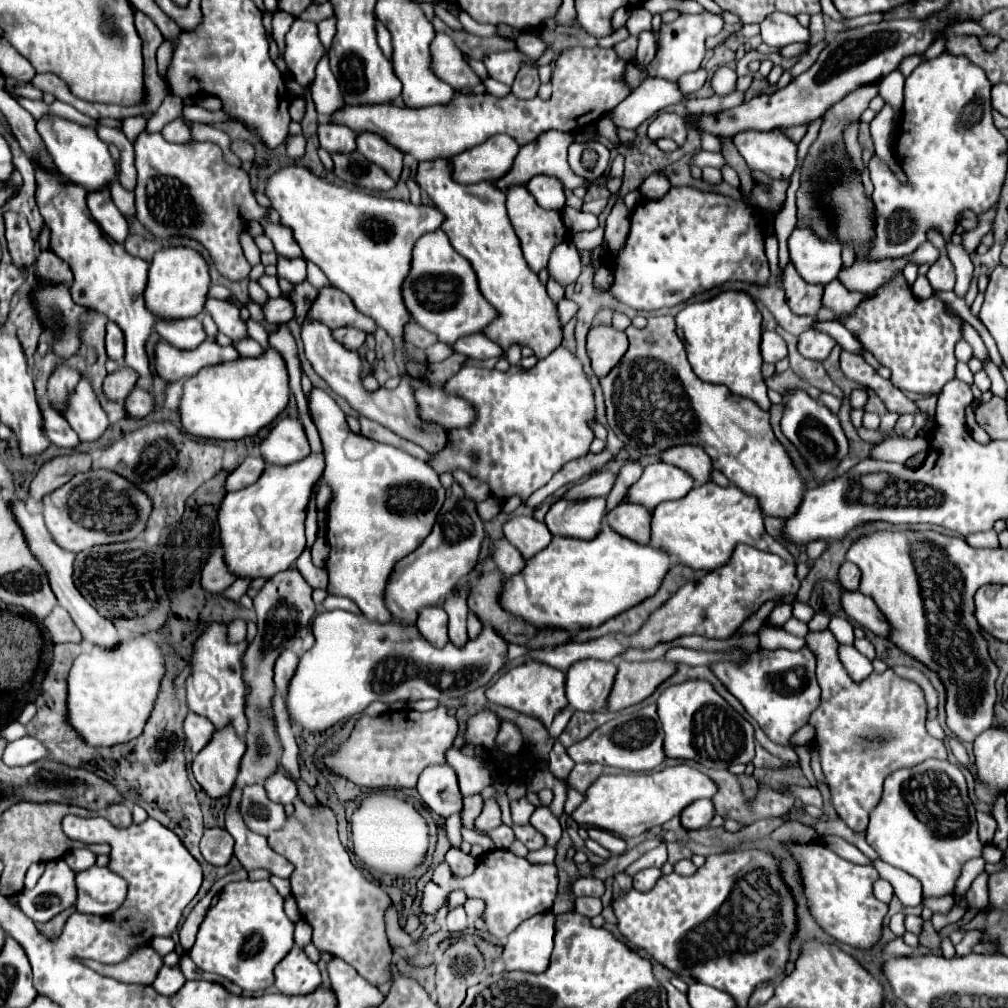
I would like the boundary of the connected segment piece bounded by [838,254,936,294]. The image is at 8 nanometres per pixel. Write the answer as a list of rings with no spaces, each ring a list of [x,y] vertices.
[[[912,254],[912,258],[902,258],[902,260],[878,260],[878,262],[860,262],[856,260],[850,268],[842,268],[838,274],[838,280],[854,292],[862,292],[862,294],[870,294],[872,290],[876,290],[876,286],[882,286],[888,278],[892,278],[892,274],[904,270],[904,266],[908,262],[916,262],[916,264],[932,264],[936,256],[932,254]]]

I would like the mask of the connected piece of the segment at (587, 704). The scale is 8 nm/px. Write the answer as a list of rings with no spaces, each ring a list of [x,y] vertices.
[[[576,662],[566,672],[568,704],[580,712],[602,712],[612,692],[616,672],[618,668],[612,662]]]

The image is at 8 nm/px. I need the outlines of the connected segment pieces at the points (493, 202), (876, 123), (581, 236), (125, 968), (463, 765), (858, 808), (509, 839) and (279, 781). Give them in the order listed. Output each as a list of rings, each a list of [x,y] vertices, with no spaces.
[[[444,158],[420,162],[416,182],[446,214],[442,230],[450,238],[454,250],[472,264],[482,296],[498,312],[496,320],[492,320],[492,324],[488,324],[482,334],[496,342],[504,352],[512,344],[518,344],[520,348],[532,348],[538,360],[554,352],[562,342],[562,324],[558,320],[558,310],[550,300],[544,284],[538,280],[538,274],[532,272],[528,268],[528,262],[524,260],[520,240],[506,214],[506,196],[502,192],[496,192],[496,186],[492,186],[492,182],[454,182],[452,164]]]
[[[884,106],[876,118],[870,122],[870,136],[874,142],[874,150],[880,158],[886,162],[892,162],[892,148],[890,148],[890,136],[892,136],[892,124],[894,124],[894,108]]]
[[[596,228],[596,230],[590,230],[590,232],[574,234],[574,244],[580,252],[586,252],[586,250],[592,250],[592,248],[600,246],[602,238],[604,238],[604,228]]]
[[[138,946],[118,964],[100,964],[92,960],[86,960],[84,964],[118,982],[148,986],[154,982],[158,970],[162,968],[162,956],[156,954],[150,946]]]
[[[452,746],[446,752],[446,764],[450,764],[456,770],[460,790],[464,796],[480,794],[488,784],[492,784],[494,772],[496,772],[492,764],[482,762],[472,756],[464,756],[460,752],[460,748],[456,748],[456,746]]]
[[[828,628],[822,632],[809,631],[805,639],[816,654],[818,660],[816,674],[818,674],[818,684],[822,688],[820,704],[808,718],[808,724],[814,726],[816,730],[812,738],[812,746],[820,754],[820,766],[828,780],[836,814],[848,824],[850,830],[864,832],[868,826],[868,814],[872,806],[876,806],[882,794],[882,784],[886,776],[898,768],[916,766],[928,758],[946,758],[946,746],[942,740],[936,740],[926,732],[924,722],[928,710],[926,710],[924,694],[918,686],[914,686],[914,682],[898,678],[890,668],[882,674],[872,672],[862,682],[854,682],[844,670],[842,662],[838,660],[839,643],[834,640],[834,635]]]
[[[500,826],[500,828],[496,828],[496,830],[490,831],[481,831],[478,828],[474,828],[476,832],[479,834],[486,834],[486,836],[490,836],[492,838],[492,842],[496,844],[496,848],[510,848],[510,844],[514,842],[514,832],[512,832],[512,828],[508,828],[508,826]]]
[[[282,772],[272,774],[272,778],[268,778],[268,780],[264,782],[264,788],[266,788],[268,798],[270,798],[272,802],[280,802],[280,804],[284,804],[284,806],[286,806],[286,804],[292,804],[292,800],[294,800],[296,794],[298,794],[296,784],[294,784],[290,778],[282,776]]]

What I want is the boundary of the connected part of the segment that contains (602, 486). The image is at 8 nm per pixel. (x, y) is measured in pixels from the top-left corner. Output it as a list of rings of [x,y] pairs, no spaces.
[[[606,470],[606,472],[598,472],[598,474],[592,474],[590,478],[574,484],[568,492],[566,492],[566,498],[590,498],[590,496],[606,496],[612,486],[614,486],[614,480],[616,480],[616,474]]]

